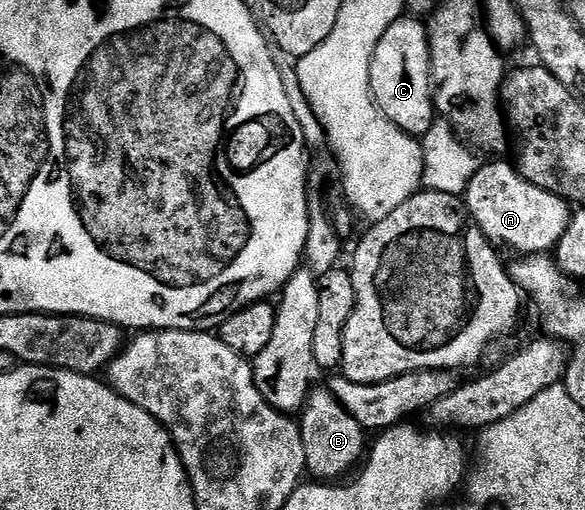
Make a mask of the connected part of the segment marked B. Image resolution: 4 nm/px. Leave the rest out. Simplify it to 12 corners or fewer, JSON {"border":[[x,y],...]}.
{"border":[[330,391],[299,414],[306,473],[329,484],[364,459],[366,431]]}

